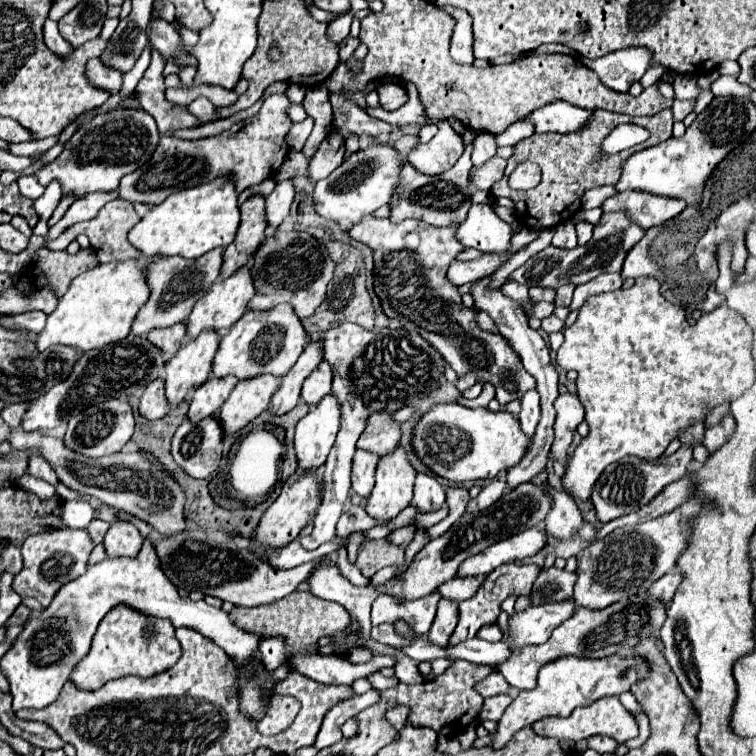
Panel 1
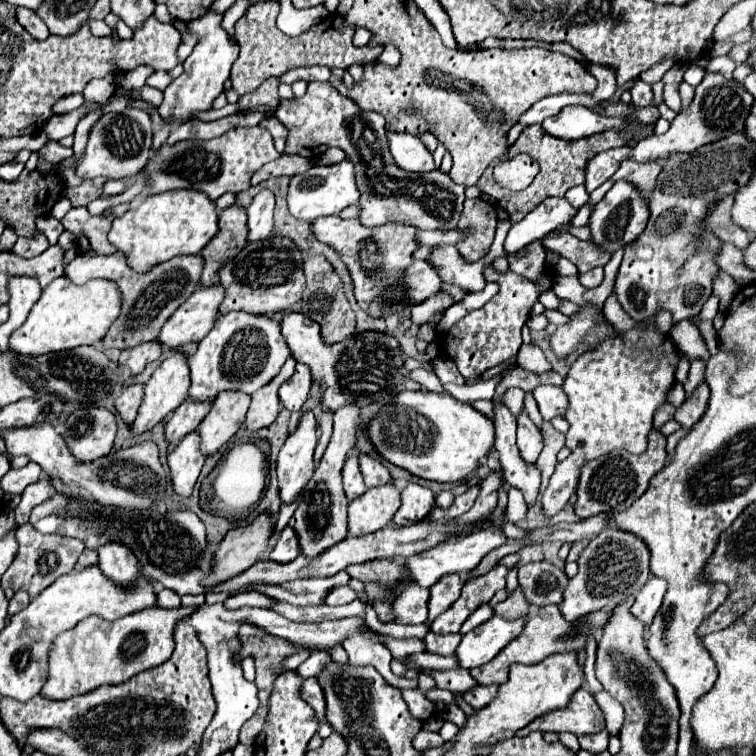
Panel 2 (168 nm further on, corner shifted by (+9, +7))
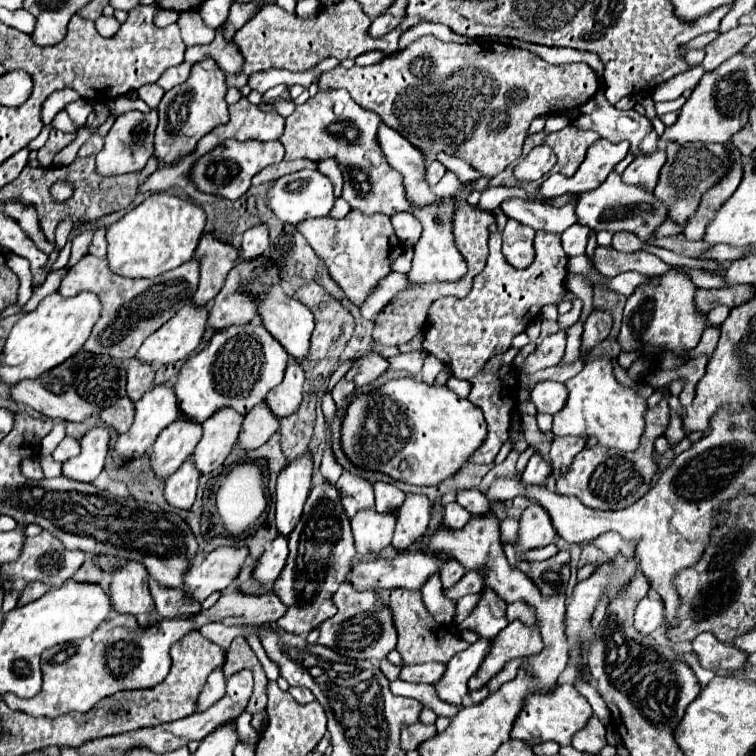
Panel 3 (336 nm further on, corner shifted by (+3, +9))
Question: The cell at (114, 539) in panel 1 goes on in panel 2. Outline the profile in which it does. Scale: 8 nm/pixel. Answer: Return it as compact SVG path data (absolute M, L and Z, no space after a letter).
M108 541L106 545L98 547L98 567L118 585L132 585L132 579L138 577L136 563L138 561L132 549L120 541Z

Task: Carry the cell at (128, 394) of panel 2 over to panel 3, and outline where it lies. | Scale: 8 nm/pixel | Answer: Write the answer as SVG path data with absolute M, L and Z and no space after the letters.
M128 397L116 399L116 403L102 409L98 417L100 417L100 423L112 427L118 435L122 435L130 429L130 423L134 419L134 403L130 403Z

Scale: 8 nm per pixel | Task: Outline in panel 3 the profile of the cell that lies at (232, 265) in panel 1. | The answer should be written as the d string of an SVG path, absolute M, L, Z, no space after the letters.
M204 235L194 251L194 259L200 263L200 285L192 297L192 303L198 307L208 305L224 285L228 271L234 267L238 251L214 239L214 235Z

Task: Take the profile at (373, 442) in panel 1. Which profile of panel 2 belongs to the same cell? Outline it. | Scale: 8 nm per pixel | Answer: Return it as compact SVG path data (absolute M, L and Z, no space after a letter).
M360 453L358 459L360 459L360 469L362 469L362 475L364 475L366 487L382 485L382 483L388 483L388 481L390 481L390 473L388 473L388 469L380 463L378 457L372 457L372 455L368 455L368 453Z

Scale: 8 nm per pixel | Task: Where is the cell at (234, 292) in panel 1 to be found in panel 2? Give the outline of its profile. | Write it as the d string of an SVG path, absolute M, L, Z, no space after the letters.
M220 283L192 293L192 297L188 297L188 301L166 321L158 341L168 347L182 347L190 341L204 339L220 315L218 307L224 295L226 289Z

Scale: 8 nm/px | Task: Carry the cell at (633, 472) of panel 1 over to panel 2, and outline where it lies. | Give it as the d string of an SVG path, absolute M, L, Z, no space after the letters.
M652 429L648 435L648 449L642 455L634 455L628 451L612 451L608 455L602 455L588 465L584 465L580 475L580 485L576 491L576 515L580 519L598 515L598 513L620 513L628 509L638 497L644 495L648 489L650 479L666 465L666 437L658 433L658 429Z

